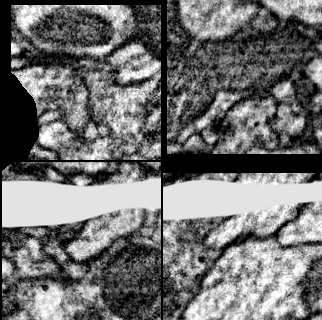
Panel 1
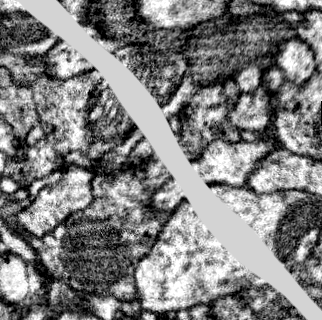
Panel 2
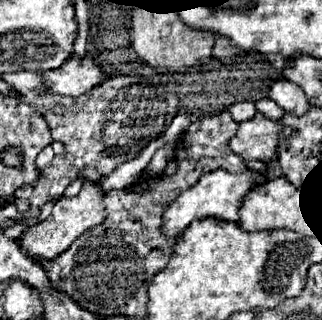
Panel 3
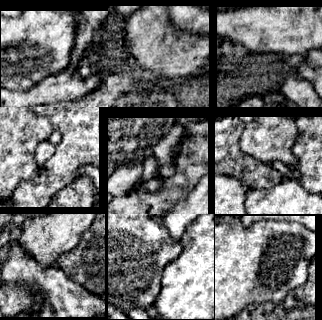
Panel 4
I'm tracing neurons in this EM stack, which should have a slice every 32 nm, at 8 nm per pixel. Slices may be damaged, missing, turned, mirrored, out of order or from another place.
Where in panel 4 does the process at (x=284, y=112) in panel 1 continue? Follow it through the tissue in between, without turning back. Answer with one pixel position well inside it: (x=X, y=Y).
(x=271, y=137)

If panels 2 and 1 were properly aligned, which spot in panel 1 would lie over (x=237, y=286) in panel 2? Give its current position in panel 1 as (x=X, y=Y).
(x=281, y=319)

